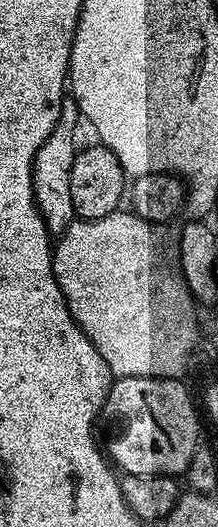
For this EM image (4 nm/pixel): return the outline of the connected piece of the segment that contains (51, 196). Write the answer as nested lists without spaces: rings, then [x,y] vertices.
[[[70,96],[65,97],[62,104],[62,112],[54,132],[42,144],[42,148],[36,153],[36,159],[32,161],[32,179],[34,180],[34,196],[40,209],[40,214],[44,217],[49,231],[53,235],[60,236],[73,219],[76,218],[74,212],[74,200],[70,198],[70,172],[74,168],[74,160],[78,153],[76,146],[76,121],[81,121],[82,115],[76,106],[76,102]]]

